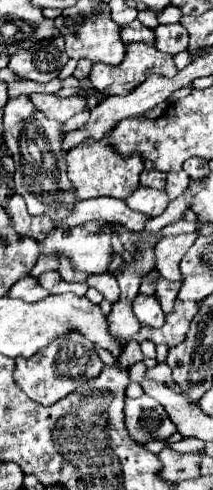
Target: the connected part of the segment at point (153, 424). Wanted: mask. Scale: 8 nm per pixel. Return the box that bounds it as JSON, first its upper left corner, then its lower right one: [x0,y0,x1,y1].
[124,397,176,443]

